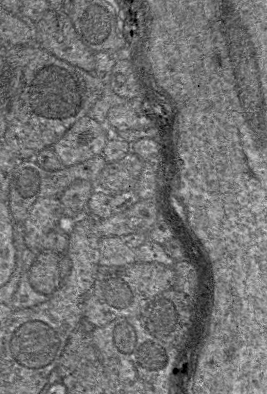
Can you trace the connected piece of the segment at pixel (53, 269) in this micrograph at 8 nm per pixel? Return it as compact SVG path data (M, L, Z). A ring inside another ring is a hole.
M39 251L29 270L29 282L39 293L51 295L60 286L60 257L54 251Z

